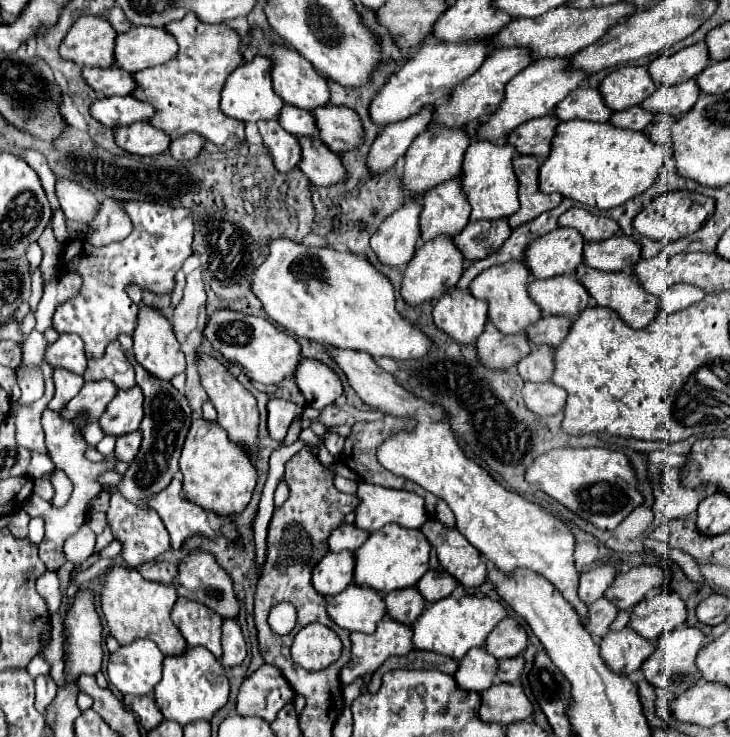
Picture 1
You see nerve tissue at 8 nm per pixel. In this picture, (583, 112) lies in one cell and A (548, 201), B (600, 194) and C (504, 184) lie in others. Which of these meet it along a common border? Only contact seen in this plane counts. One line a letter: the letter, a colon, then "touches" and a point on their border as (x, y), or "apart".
A: apart
B: touches (584, 120)
C: apart

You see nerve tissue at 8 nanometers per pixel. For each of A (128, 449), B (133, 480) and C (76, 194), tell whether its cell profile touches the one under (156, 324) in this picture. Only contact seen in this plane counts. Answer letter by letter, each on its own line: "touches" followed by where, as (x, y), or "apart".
A: apart
B: touches (146, 370)
C: apart

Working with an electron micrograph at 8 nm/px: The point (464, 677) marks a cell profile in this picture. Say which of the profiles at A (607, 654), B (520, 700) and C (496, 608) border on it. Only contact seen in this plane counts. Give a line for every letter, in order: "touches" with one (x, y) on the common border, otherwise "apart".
A: apart
B: touches (487, 687)
C: touches (469, 650)

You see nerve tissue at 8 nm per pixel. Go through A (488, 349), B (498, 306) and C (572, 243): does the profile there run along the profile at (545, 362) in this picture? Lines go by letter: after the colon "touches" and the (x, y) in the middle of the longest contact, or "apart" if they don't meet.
A: touches (524, 356)
B: apart
C: apart

